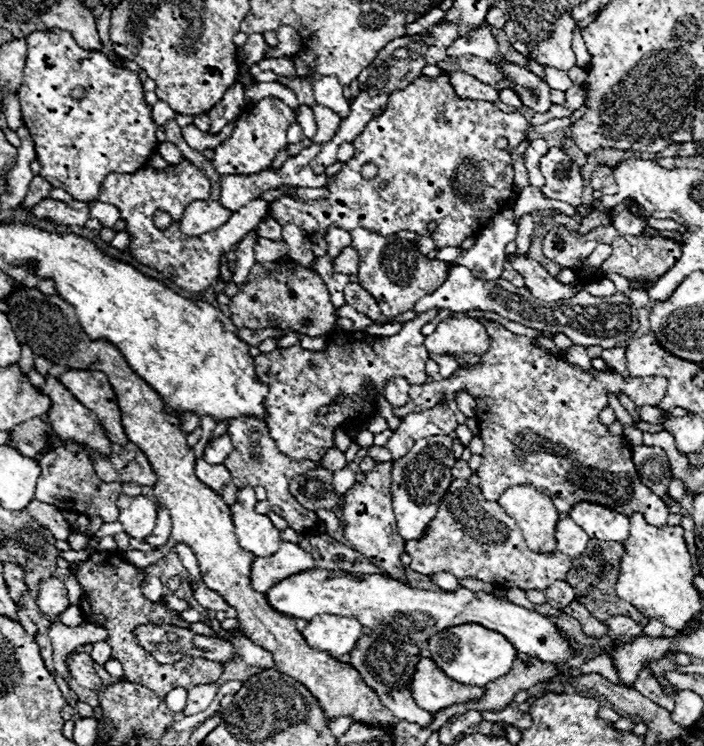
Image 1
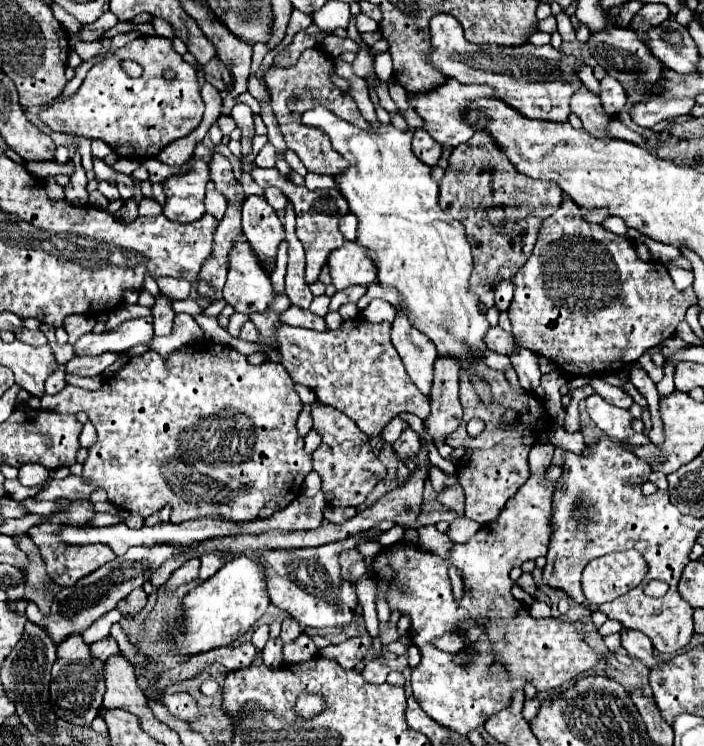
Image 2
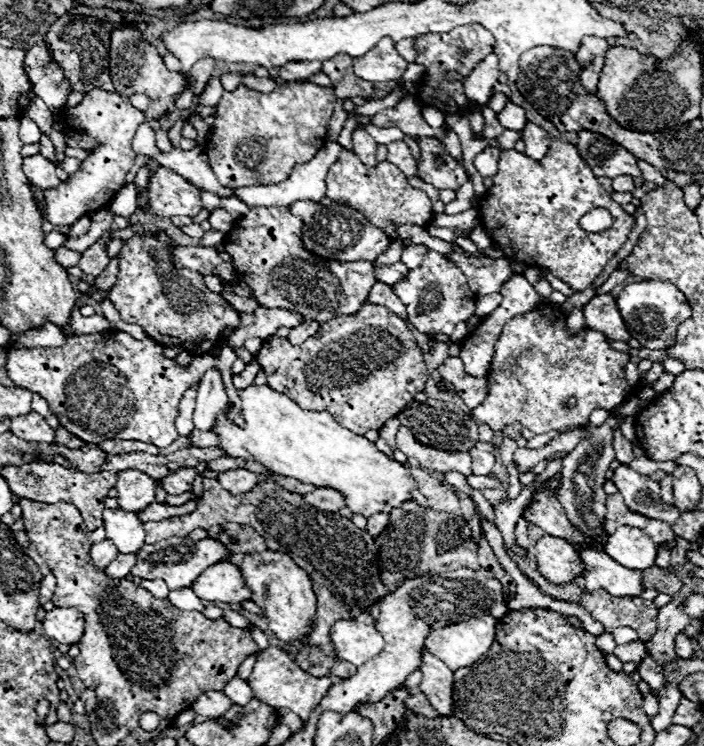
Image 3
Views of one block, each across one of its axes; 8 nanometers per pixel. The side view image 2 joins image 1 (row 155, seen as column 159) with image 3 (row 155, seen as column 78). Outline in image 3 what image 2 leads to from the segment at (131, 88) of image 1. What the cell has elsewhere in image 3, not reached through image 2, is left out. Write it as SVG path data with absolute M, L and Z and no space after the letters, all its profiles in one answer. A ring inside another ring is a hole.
M102 88L90 90L84 100L72 108L64 108L60 112L60 122L68 132L88 134L100 144L90 150L88 158L82 160L80 170L70 174L66 182L60 182L56 188L44 190L46 202L46 220L52 226L66 226L80 220L80 216L90 210L102 210L110 204L110 200L126 186L126 174L136 160L136 152L132 150L132 138L138 126L144 122L144 112L136 110L130 104L130 98L120 94L110 94Z

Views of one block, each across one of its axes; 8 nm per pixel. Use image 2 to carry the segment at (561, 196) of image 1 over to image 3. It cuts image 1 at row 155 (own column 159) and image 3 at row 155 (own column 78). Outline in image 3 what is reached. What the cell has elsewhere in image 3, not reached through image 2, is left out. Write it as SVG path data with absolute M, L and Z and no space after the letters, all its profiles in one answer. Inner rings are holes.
M582 130L578 132L576 148L596 178L602 178L602 176L616 178L616 176L628 174L636 180L638 186L644 182L636 166L636 158L626 148L618 146L614 140L602 134Z

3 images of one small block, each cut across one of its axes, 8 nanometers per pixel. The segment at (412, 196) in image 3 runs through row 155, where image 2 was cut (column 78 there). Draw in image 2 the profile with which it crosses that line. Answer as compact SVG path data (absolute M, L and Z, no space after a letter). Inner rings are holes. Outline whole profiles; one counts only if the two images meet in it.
M152 316L146 318L136 318L122 322L118 328L102 334L84 334L76 344L76 356L96 356L102 352L126 352L132 346L146 344L154 336L152 332Z

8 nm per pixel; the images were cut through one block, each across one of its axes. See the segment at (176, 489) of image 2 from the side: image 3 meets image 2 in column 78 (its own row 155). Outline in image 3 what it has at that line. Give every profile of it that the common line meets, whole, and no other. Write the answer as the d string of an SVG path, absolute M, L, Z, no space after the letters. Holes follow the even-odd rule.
M404 140L388 144L388 162L396 164L406 176L416 176L416 162L412 160L410 148ZM486 146L486 150L474 158L474 166L476 166L476 170L478 170L478 174L482 178L492 178L496 174L496 170L498 170L498 154L500 154L498 148Z

